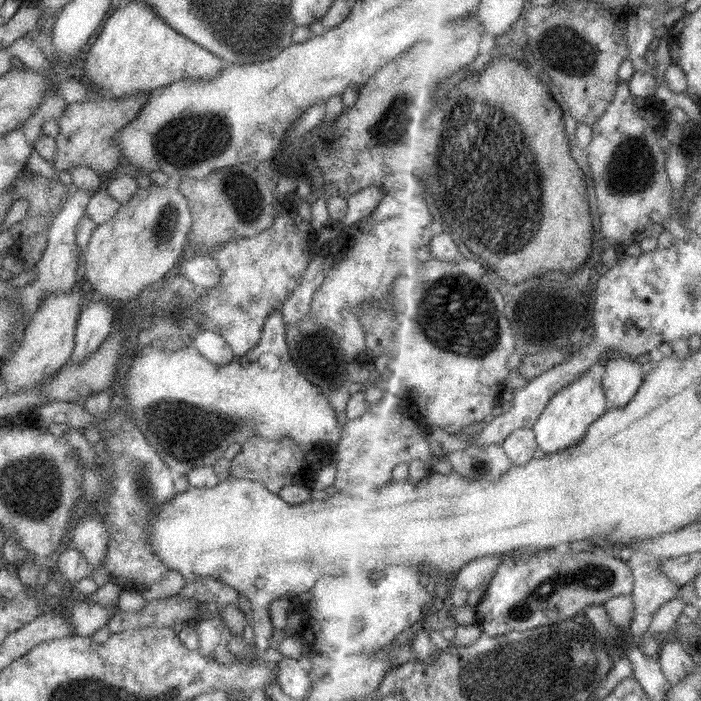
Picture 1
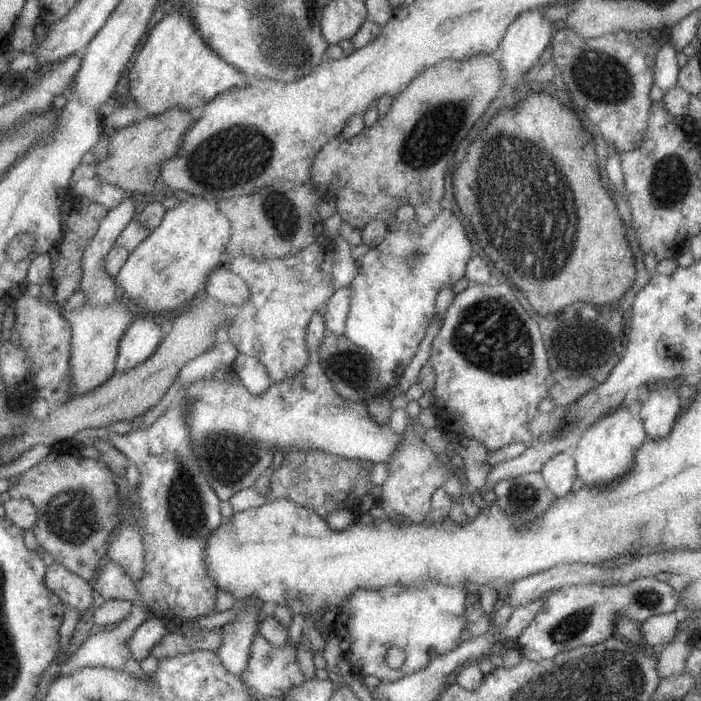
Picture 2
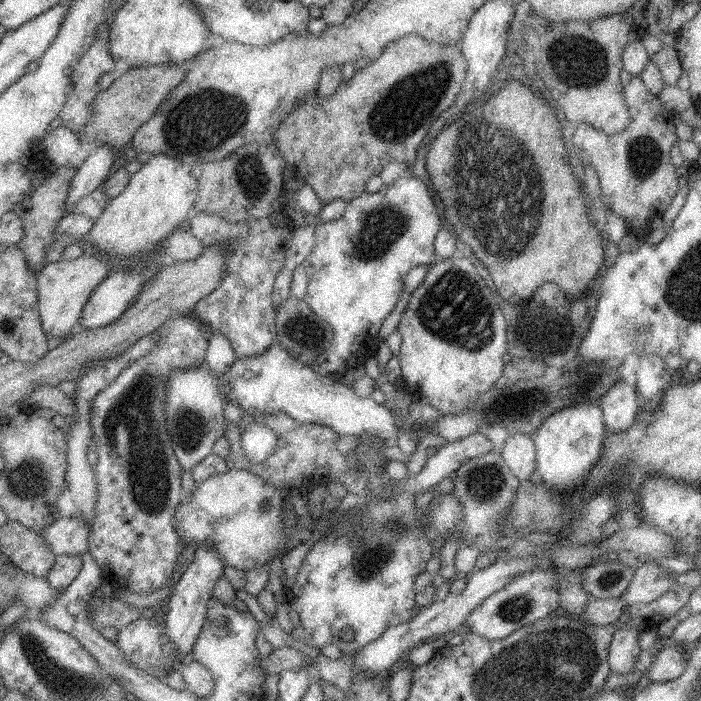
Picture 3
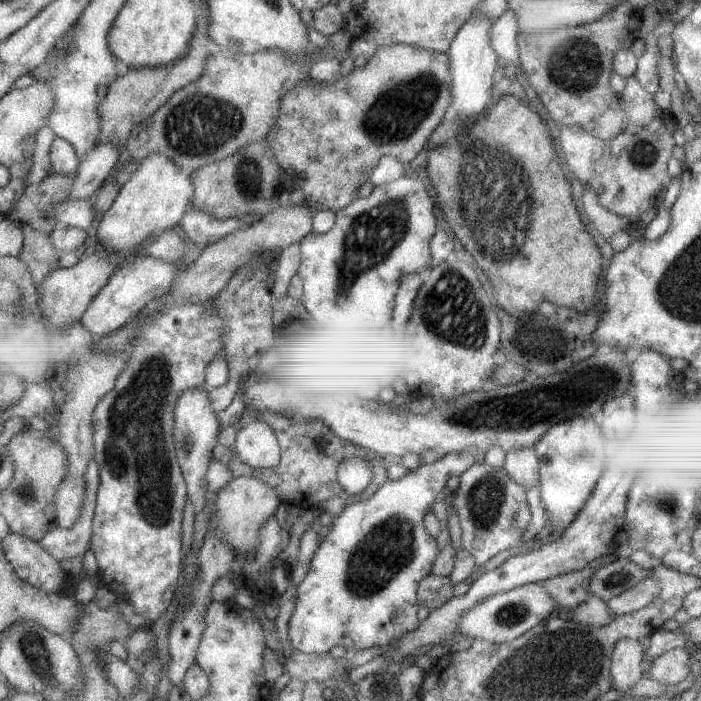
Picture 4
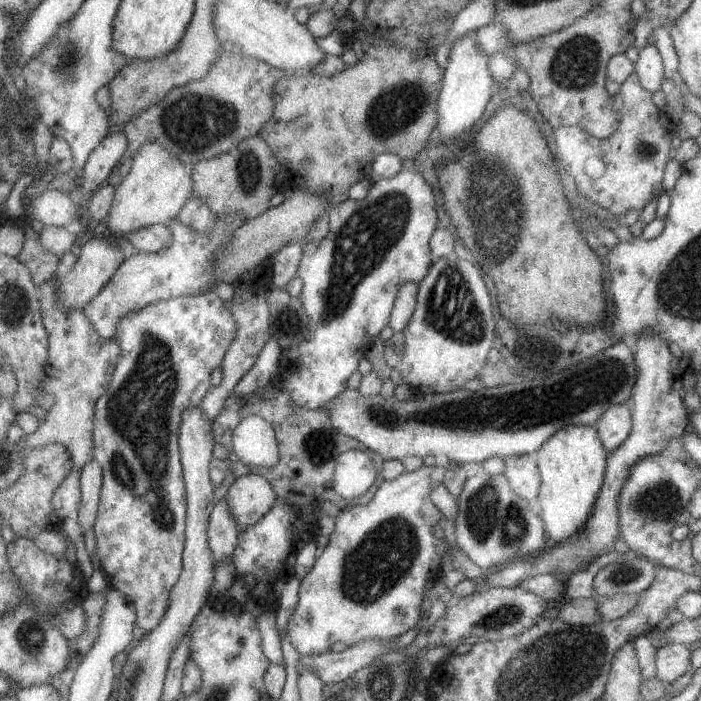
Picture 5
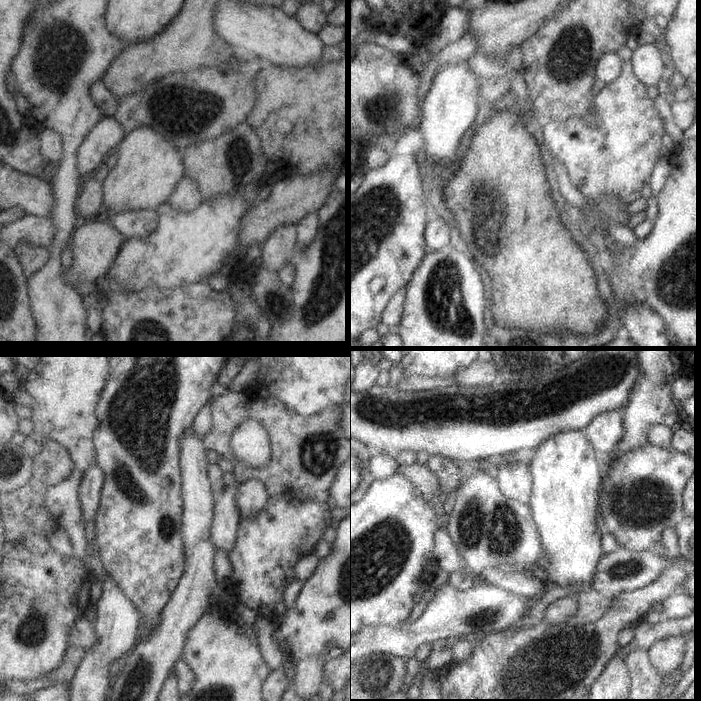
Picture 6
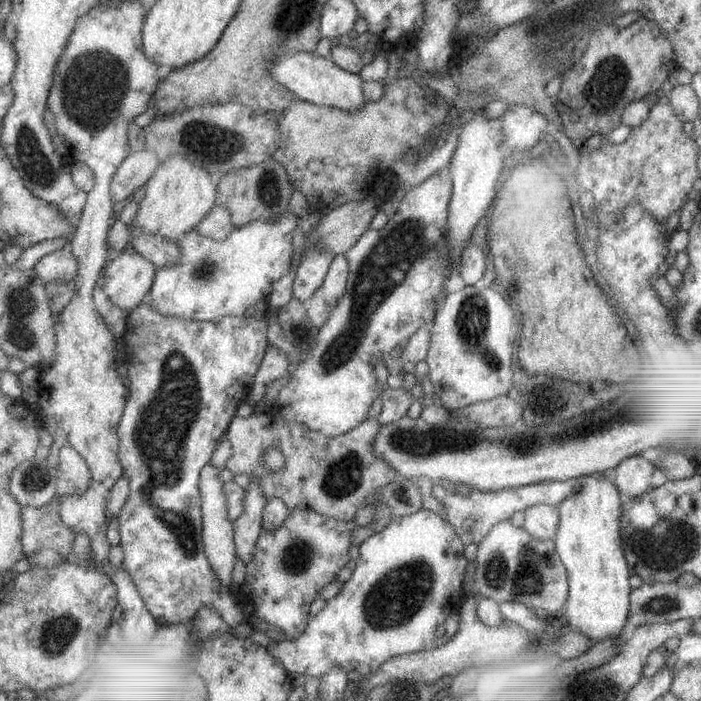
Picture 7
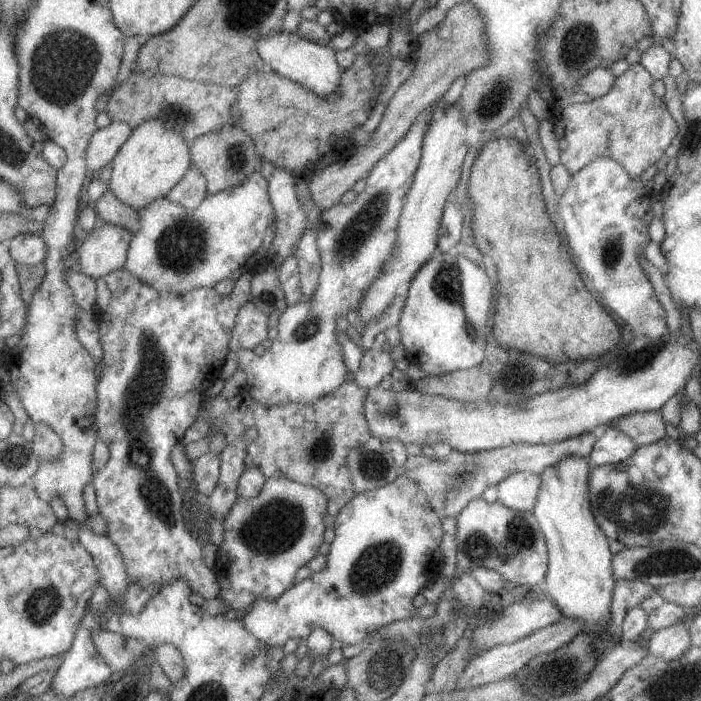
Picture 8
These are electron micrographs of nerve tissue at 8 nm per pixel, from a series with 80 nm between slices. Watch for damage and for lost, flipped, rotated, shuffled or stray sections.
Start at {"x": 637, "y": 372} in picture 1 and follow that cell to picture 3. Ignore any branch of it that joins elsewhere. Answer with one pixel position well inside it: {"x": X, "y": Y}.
{"x": 620, "y": 405}

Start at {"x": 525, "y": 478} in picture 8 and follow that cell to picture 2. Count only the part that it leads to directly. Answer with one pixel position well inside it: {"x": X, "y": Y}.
{"x": 560, "y": 473}

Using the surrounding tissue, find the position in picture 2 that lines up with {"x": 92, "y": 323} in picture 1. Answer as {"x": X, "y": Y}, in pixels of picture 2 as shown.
{"x": 131, "y": 348}

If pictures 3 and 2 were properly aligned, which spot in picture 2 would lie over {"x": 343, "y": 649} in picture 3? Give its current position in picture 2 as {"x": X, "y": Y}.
{"x": 391, "y": 678}

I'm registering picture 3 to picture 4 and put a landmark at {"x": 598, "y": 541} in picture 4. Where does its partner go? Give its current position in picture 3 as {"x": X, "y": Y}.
{"x": 597, "y": 539}

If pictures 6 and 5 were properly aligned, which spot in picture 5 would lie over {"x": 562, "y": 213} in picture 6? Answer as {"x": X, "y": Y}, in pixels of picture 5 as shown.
{"x": 567, "y": 218}

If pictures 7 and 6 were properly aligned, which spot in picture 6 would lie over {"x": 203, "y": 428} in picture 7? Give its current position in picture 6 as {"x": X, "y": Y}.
{"x": 179, "y": 408}

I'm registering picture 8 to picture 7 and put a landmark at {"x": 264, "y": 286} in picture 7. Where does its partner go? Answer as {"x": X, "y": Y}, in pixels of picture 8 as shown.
{"x": 238, "y": 259}

